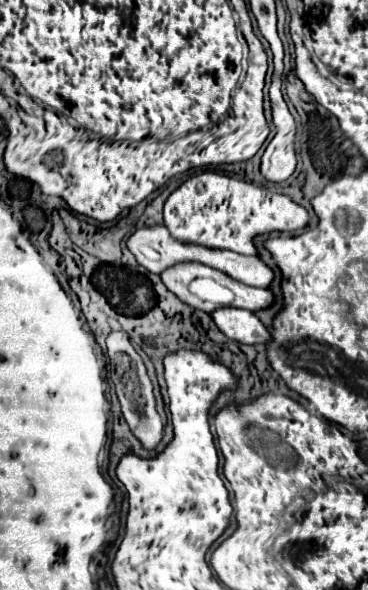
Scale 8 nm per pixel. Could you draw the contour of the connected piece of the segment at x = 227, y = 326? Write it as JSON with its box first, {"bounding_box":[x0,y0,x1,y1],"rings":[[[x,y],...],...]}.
{"bounding_box":[212,307,272,345],"rings":[[[222,307],[212,313],[212,319],[224,335],[238,343],[268,345],[272,341],[272,331],[252,311]]]}

